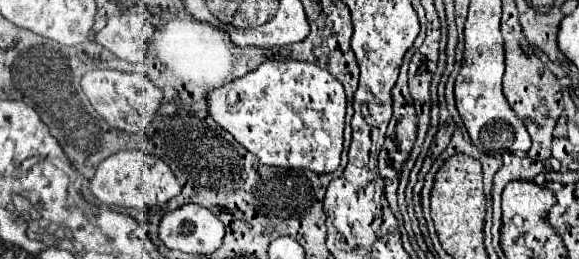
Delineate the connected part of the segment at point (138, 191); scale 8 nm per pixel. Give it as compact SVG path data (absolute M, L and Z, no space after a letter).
M116 152L96 168L96 174L90 182L90 192L106 206L142 210L146 206L166 204L168 200L176 198L180 194L180 184L160 158L144 152Z

